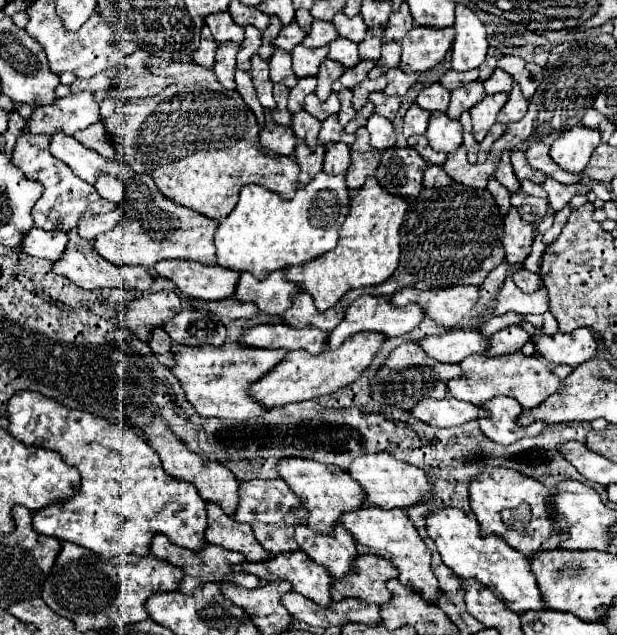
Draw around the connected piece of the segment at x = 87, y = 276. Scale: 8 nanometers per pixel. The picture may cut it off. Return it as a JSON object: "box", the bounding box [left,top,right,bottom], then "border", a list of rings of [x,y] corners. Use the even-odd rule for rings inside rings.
{"box":[53,229,153,291],"border":[[[71,229],[69,233],[69,245],[63,257],[53,263],[53,271],[71,279],[75,285],[83,289],[103,289],[103,287],[123,287],[123,289],[143,289],[147,291],[153,285],[153,277],[143,265],[129,265],[129,267],[119,267],[109,261],[105,261],[97,251],[93,251],[93,243],[85,241],[77,235],[77,229]]]}

